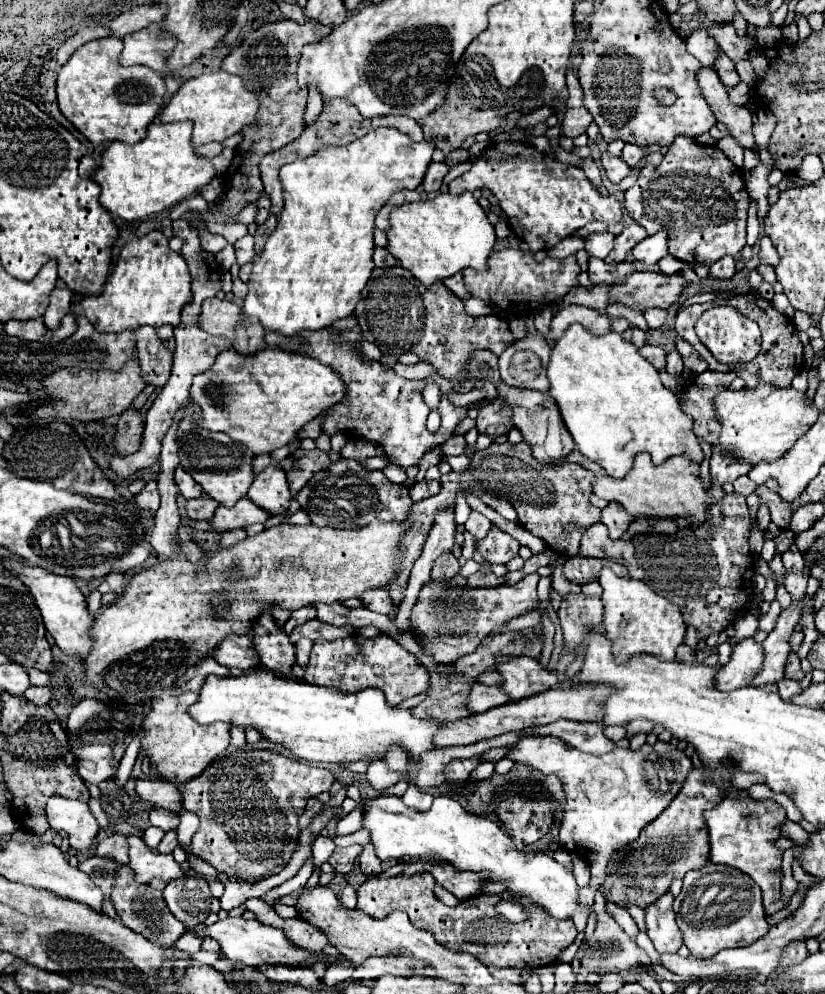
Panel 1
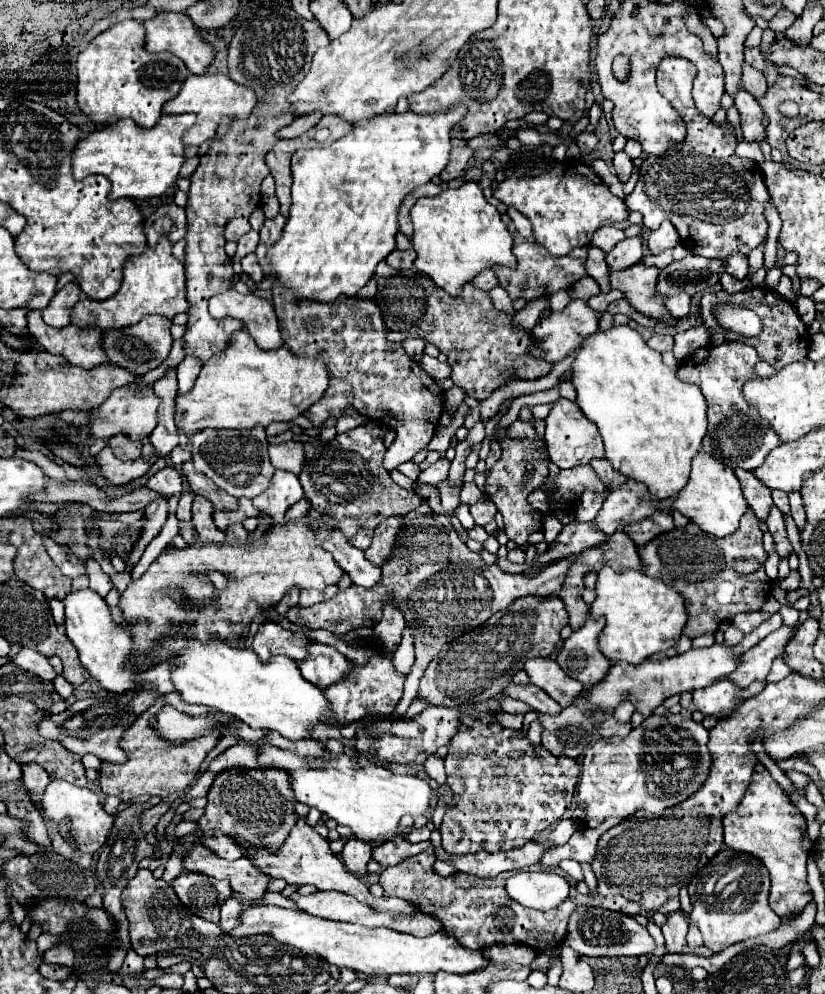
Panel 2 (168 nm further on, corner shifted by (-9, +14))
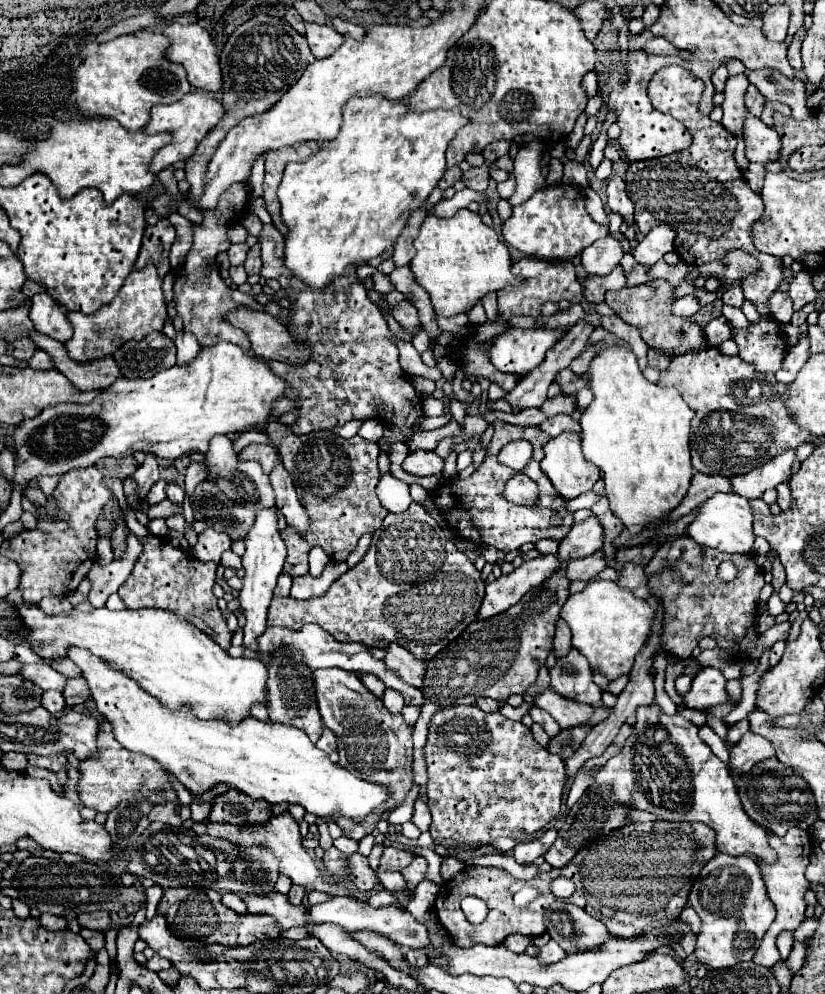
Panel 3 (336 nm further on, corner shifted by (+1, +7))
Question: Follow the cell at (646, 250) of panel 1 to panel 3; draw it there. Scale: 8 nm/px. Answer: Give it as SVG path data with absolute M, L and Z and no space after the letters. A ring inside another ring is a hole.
M657 225L639 241L639 245L633 249L633 257L643 265L653 265L665 253L673 251L673 239L675 233L669 229L669 225Z

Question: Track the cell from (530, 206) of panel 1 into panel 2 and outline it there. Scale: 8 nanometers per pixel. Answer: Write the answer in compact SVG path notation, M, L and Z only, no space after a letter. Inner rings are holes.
M555 162L549 170L545 168L541 176L503 180L503 184L493 190L493 196L507 206L515 206L525 218L529 218L535 242L545 246L553 256L565 256L573 248L589 246L595 230L629 216L625 202L613 196L585 164L569 166ZM567 168L573 168L571 176L567 174Z

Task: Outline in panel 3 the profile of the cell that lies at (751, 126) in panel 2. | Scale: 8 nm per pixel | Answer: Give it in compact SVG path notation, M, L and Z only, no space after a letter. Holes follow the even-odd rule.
M753 115L745 117L743 141L745 141L747 159L757 163L775 161L781 149L779 135L771 127L767 127L759 117L753 117Z

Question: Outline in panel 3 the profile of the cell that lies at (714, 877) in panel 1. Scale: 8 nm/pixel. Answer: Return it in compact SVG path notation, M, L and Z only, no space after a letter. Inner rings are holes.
M717 853L701 869L697 881L691 887L687 905L693 907L701 917L695 957L699 963L711 969L733 967L739 961L751 961L753 953L757 951L755 947L761 945L763 935L775 921L775 907L767 897L759 867L747 855L733 857L727 853Z

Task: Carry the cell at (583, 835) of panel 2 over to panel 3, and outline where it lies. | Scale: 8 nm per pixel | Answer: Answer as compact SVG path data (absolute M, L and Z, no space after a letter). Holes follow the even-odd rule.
M632 809L628 814L628 817L632 821L632 823L663 820L660 817L653 815L652 813L641 811L638 809Z

